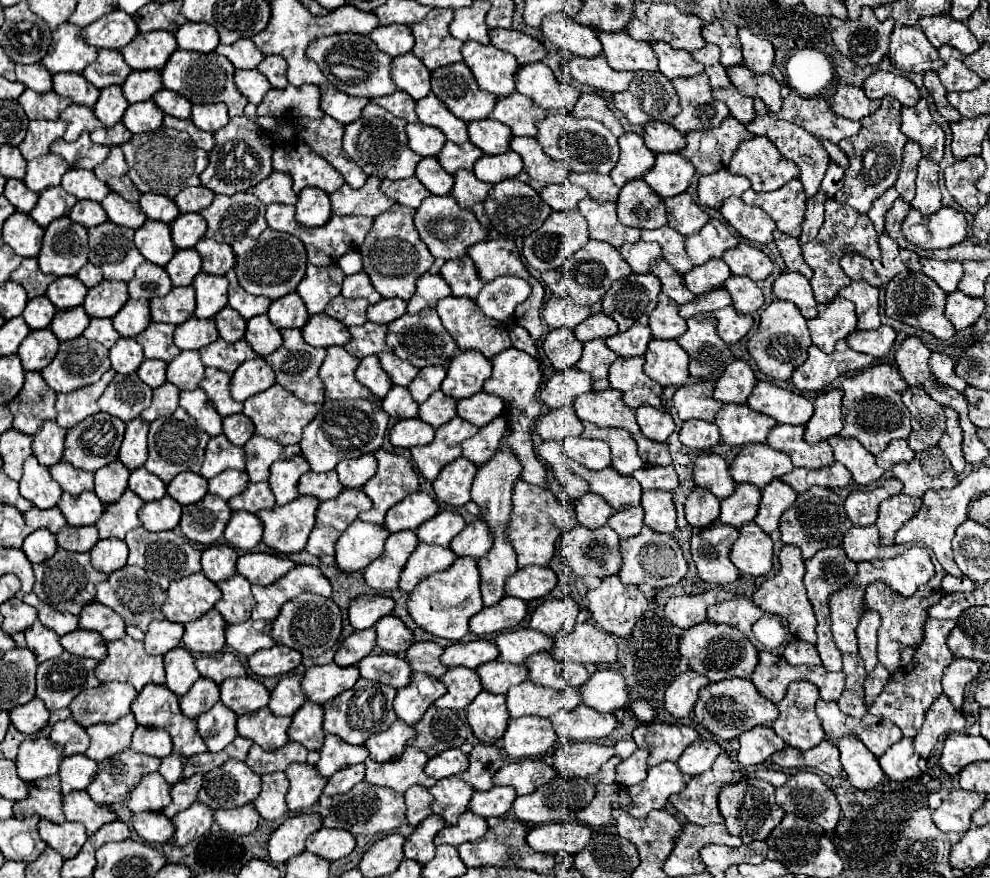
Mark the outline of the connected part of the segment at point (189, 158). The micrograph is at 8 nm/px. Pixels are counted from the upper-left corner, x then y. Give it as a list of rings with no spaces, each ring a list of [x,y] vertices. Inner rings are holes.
[[[160,128],[148,134],[134,134],[128,144],[122,146],[126,162],[130,166],[130,180],[140,192],[156,192],[174,198],[188,186],[198,186],[200,172],[208,166],[208,154],[198,148],[186,132],[172,128]]]

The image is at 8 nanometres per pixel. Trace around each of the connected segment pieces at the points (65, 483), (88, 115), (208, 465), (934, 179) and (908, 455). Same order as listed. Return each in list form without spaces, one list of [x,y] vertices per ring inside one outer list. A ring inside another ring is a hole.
[[[58,462],[56,466],[50,468],[52,478],[62,486],[62,492],[68,492],[72,496],[84,492],[84,490],[92,490],[94,488],[94,474],[92,472],[84,472],[84,470],[76,470],[74,466],[70,466],[68,462]]]
[[[70,104],[64,112],[60,112],[60,118],[68,124],[66,126],[66,134],[64,140],[72,142],[80,136],[80,132],[92,132],[96,128],[102,128],[104,124],[100,124],[100,120],[94,116],[92,108],[88,106],[80,106],[80,104]]]
[[[224,434],[210,438],[210,442],[206,446],[206,456],[204,456],[204,464],[202,464],[200,474],[210,480],[212,476],[216,476],[228,468],[246,470],[244,448],[234,446]]]
[[[922,158],[918,164],[916,198],[912,200],[912,208],[920,210],[922,214],[928,214],[928,216],[942,208],[940,188],[938,188],[938,164],[934,164],[932,160]]]
[[[892,440],[884,452],[876,456],[876,464],[884,470],[892,470],[892,464],[898,462],[912,462],[914,450],[908,446],[906,440]]]

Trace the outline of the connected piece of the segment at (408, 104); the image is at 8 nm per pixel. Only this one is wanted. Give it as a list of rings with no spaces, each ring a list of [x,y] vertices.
[[[396,90],[390,96],[382,96],[382,98],[374,98],[374,104],[386,108],[390,114],[394,114],[396,118],[404,118],[406,122],[418,122],[416,116],[416,102],[402,90]]]

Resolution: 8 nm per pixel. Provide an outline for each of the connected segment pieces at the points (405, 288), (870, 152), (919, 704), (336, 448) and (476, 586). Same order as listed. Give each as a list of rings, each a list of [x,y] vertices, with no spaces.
[[[394,204],[382,216],[374,218],[374,224],[358,248],[364,260],[364,272],[370,276],[374,288],[382,294],[382,298],[402,298],[410,300],[416,290],[416,280],[426,274],[434,262],[434,256],[428,252],[426,244],[420,240],[414,228],[414,212],[408,206]]]
[[[884,96],[882,106],[860,122],[862,124],[860,132],[838,144],[844,150],[844,154],[848,156],[850,164],[846,168],[844,186],[840,188],[840,192],[836,192],[834,200],[840,204],[848,204],[862,214],[866,214],[870,210],[872,202],[878,196],[882,196],[888,188],[894,186],[896,176],[900,172],[902,152],[904,152],[904,144],[908,138],[900,132],[900,108],[894,102],[896,100],[892,96]]]
[[[930,618],[924,626],[924,642],[918,646],[914,658],[900,668],[896,674],[890,676],[888,684],[884,686],[884,692],[876,698],[876,702],[870,706],[870,714],[886,718],[890,722],[894,722],[904,736],[914,738],[924,722],[924,712],[938,700],[938,696],[942,694],[942,686],[940,686],[940,678],[942,678],[942,670],[954,660],[952,652],[946,646],[946,636],[952,632],[952,628],[956,626],[956,620],[936,620]]]
[[[332,400],[322,406],[316,418],[304,428],[302,434],[302,456],[310,464],[312,472],[334,470],[344,458],[360,458],[382,446],[382,438],[388,426],[388,414],[368,400]]]
[[[456,558],[450,568],[444,572],[434,572],[428,580],[424,580],[424,584],[420,582],[408,598],[408,612],[422,630],[454,642],[468,634],[470,616],[478,614],[482,608],[480,574],[474,558]]]

